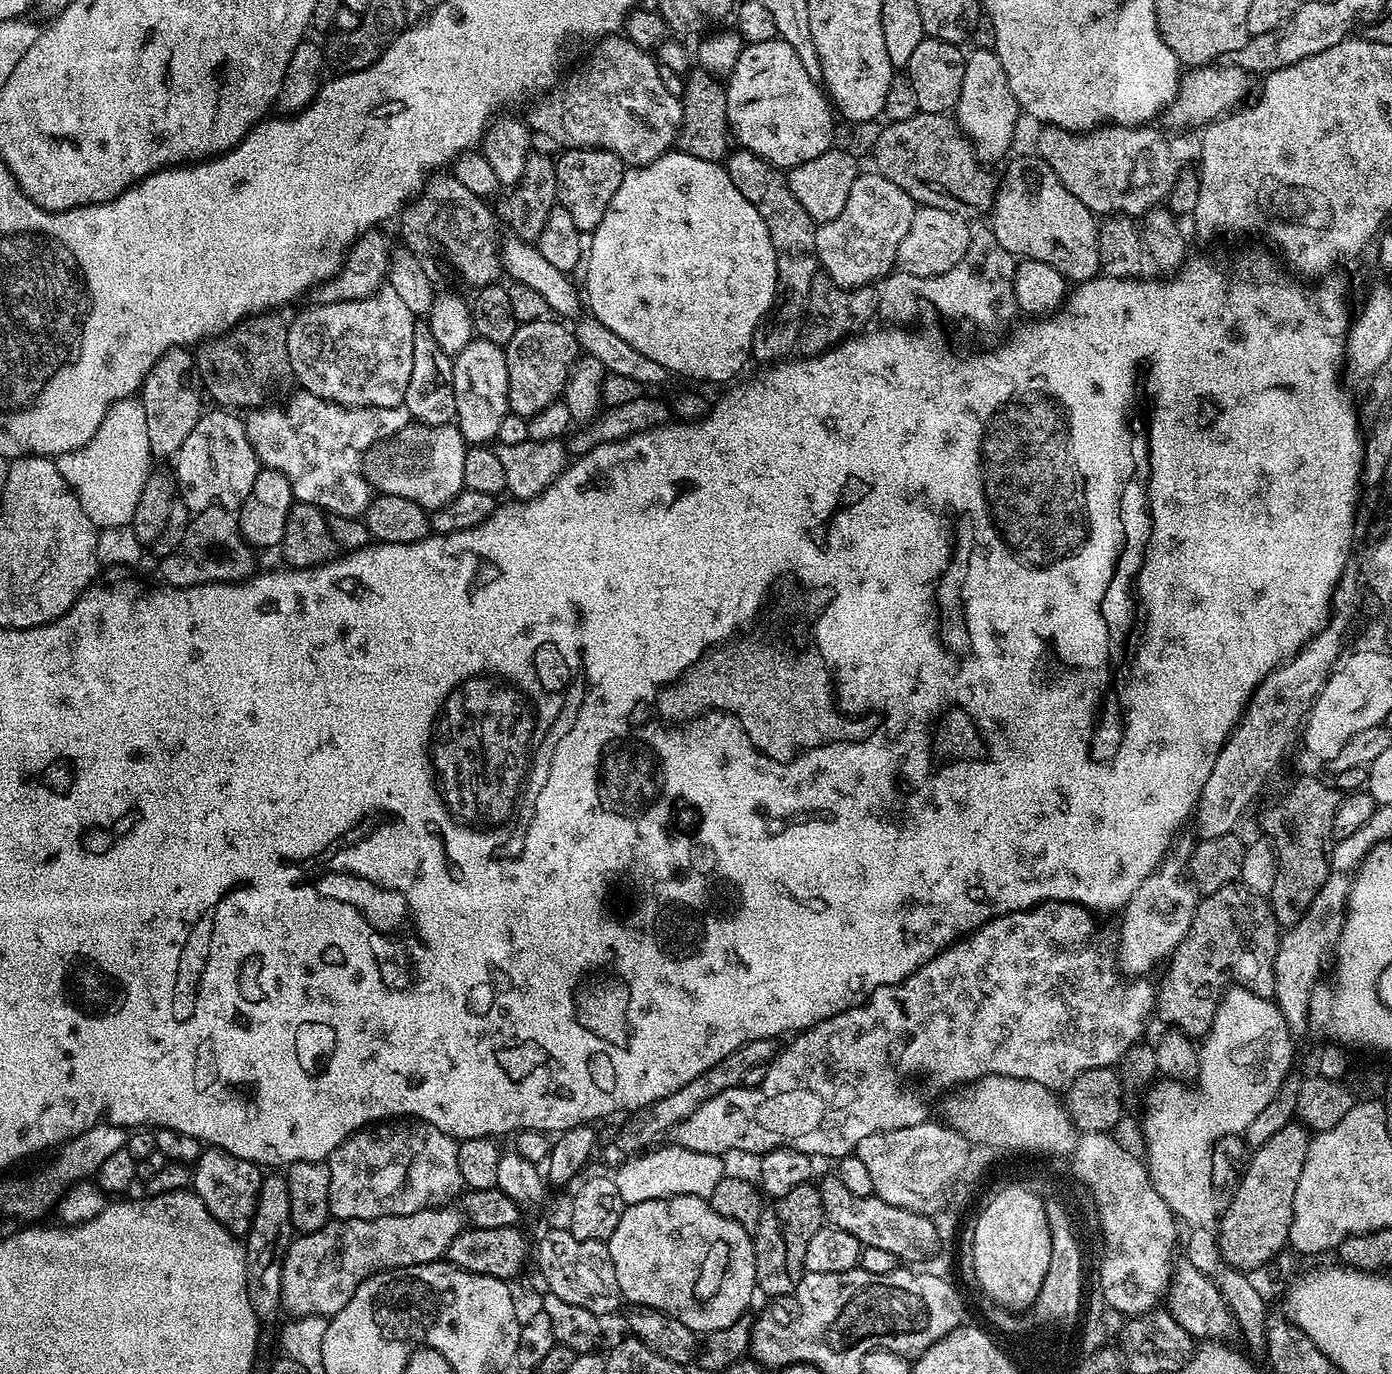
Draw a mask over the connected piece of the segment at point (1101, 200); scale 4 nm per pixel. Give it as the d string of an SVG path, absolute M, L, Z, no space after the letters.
M1105 124L1091 132L1041 127L1035 151L1058 174L1062 186L1097 217L1143 217L1163 205L1176 185L1178 167L1168 140L1156 126Z

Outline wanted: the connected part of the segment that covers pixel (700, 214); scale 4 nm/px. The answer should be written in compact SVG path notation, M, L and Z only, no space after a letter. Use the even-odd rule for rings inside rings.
M669 150L660 156L654 162L649 164L641 164L633 167L631 170L625 171L622 178L622 186L618 186L618 190L614 193L614 198L610 198L610 206L606 206L606 214L602 214L602 222L598 222L595 232L591 233L590 239L592 245L586 253L586 268L588 264L588 292L586 288L586 304L592 307L591 315L598 322L602 322L602 326L606 326L606 330L614 330L614 334L618 334L618 338L622 338L625 342L630 342L630 346L634 346L634 350L639 350L641 354L646 354L646 358L650 358L654 362L658 362L658 366L666 366L666 370L670 374L676 372L680 376L689 376L692 380L705 380L708 384L724 384L735 381L740 371L744 368L744 363L750 360L752 356L752 339L756 333L756 329L760 327L762 321L772 311L776 302L776 251L774 250L774 242L770 242L770 230L766 230L766 222L762 222L762 214L758 214L755 204L751 204L746 198L742 198L742 194L738 190L738 186L734 186L734 182L730 178L727 167L723 163L715 160L703 160L702 158L694 158L690 154L679 150Z

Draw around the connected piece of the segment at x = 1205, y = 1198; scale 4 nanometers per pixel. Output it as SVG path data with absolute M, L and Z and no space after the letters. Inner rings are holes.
M1232 986L1220 997L1212 1019L1212 1029L1198 1048L1198 1085L1192 1089L1167 1078L1147 1089L1148 1113L1144 1116L1144 1144L1148 1147L1146 1169L1154 1190L1167 1202L1177 1221L1189 1224L1196 1232L1215 1233L1218 1208L1212 1201L1212 1151L1223 1136L1242 1134L1261 1110L1266 1110L1278 1094L1282 1082L1293 1071L1292 1039L1294 1033L1280 1013L1275 999L1259 996L1250 990Z

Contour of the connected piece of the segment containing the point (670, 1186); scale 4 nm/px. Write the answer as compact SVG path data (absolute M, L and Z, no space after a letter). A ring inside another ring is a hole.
M677 1144L655 1147L653 1150L629 1157L613 1173L615 1186L625 1205L650 1200L663 1200L672 1196L713 1197L717 1186L725 1177L725 1159L716 1155L686 1150Z

